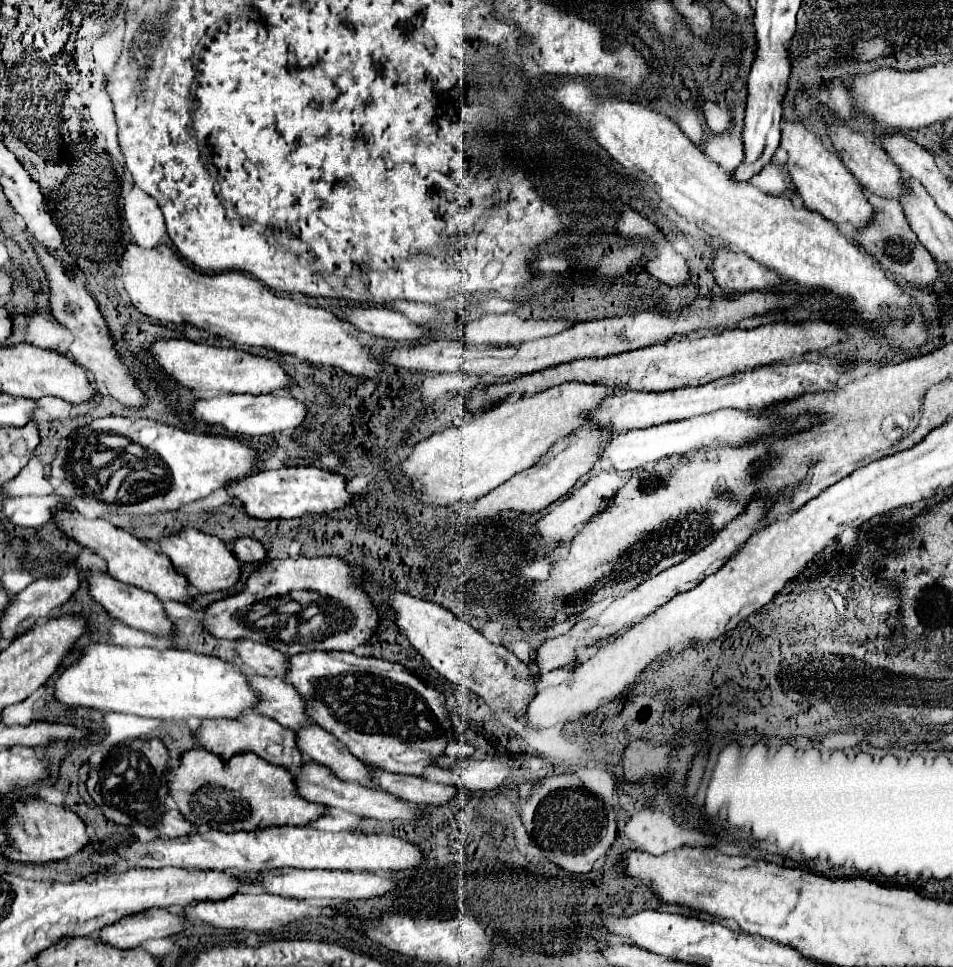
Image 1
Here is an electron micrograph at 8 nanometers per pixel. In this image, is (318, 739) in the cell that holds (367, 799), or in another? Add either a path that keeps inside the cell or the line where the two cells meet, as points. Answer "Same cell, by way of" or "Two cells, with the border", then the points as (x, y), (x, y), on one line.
Two cells, with the border (310, 760), (332, 770), (333, 774), (336, 774), (337, 778), (340, 778), (343, 782), (356, 782), (360, 783), (361, 786), (373, 789), (378, 787)

